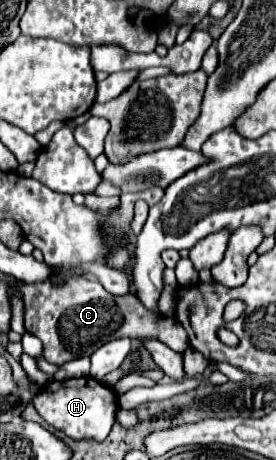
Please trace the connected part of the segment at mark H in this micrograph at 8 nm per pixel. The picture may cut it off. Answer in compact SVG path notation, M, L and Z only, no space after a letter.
M79 377L79 379L63 379L63 381L51 381L45 385L33 399L33 405L37 413L55 429L63 431L67 437L73 439L97 439L103 441L113 423L115 423L115 413L119 409L117 405L117 395L111 387L103 385L101 381L93 377Z

